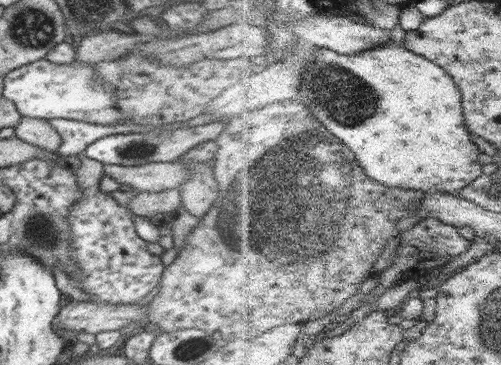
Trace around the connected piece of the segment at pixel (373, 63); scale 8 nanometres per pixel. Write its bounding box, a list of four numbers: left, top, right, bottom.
[301,41,485,195]

